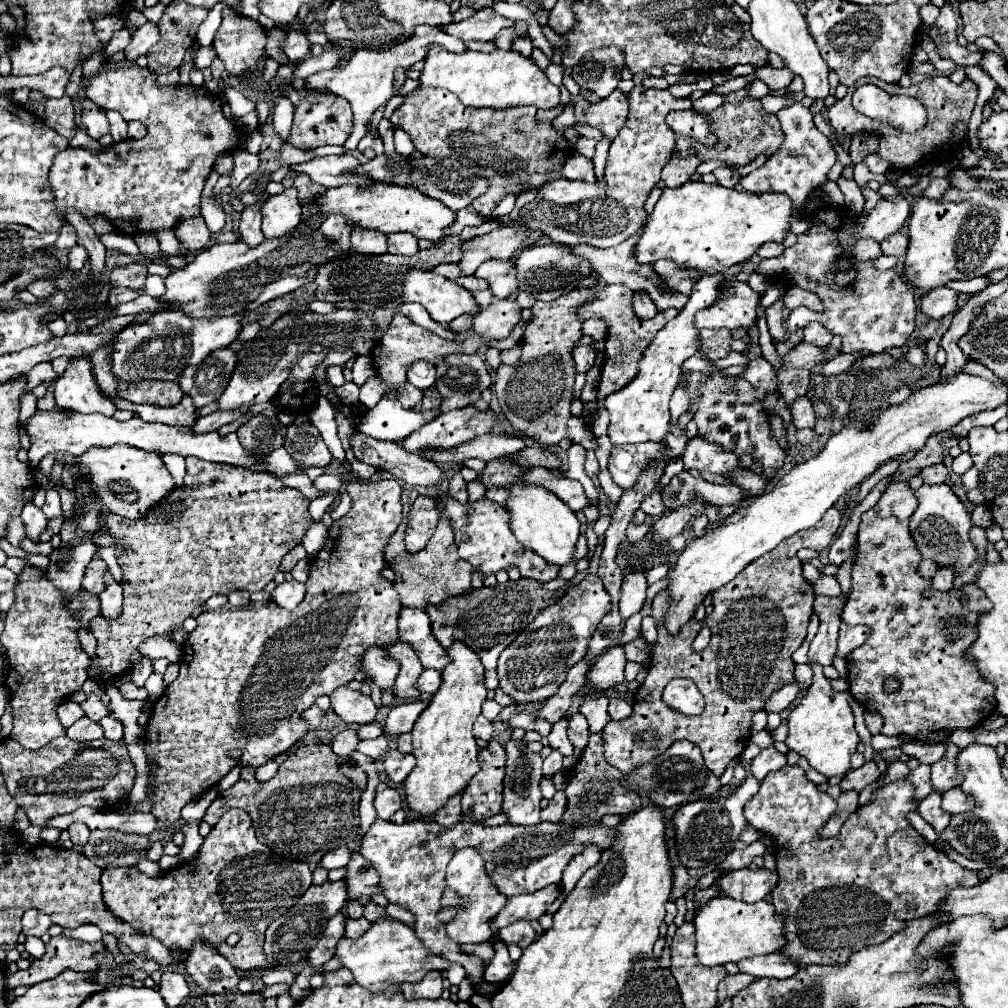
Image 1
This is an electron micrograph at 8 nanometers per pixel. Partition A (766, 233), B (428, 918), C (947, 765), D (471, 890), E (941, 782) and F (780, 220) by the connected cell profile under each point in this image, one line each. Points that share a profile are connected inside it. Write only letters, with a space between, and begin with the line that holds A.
A F
B
C E
D

